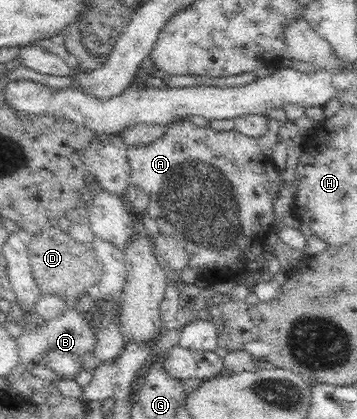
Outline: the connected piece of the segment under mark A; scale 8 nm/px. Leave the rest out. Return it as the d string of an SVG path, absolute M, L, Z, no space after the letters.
M185 118L168 124L165 135L162 135L158 140L151 141L151 144L148 146L126 145L126 150L127 161L129 161L130 166L130 184L143 189L150 196L150 203L145 214L157 222L160 226L161 234L173 237L175 241L187 250L190 258L188 262L189 268L193 268L193 270L198 273L201 272L201 274L209 274L215 282L230 282L239 277L247 269L247 262L255 260L257 256L260 256L264 252L266 241L271 235L274 235L276 230L272 222L273 201L279 192L279 184L281 184L282 180L279 178L280 169L272 159L265 157L260 152L255 138L247 137L236 129L231 130L231 132L217 132L217 130L213 130L211 127L196 126L188 118Z

